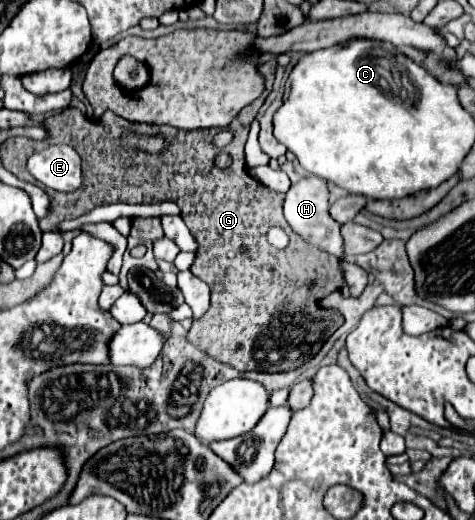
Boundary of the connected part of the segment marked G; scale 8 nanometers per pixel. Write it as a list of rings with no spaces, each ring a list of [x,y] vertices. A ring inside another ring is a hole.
[[[262,94],[258,100],[244,106],[232,122],[230,128],[234,130],[234,140],[230,142],[228,152],[232,154],[232,164],[228,168],[218,168],[214,164],[214,156],[226,152],[212,142],[220,128],[186,132],[168,124],[160,126],[142,122],[134,128],[126,118],[114,112],[104,112],[98,122],[90,122],[78,108],[72,106],[46,120],[50,142],[70,144],[80,154],[82,186],[70,194],[50,192],[44,188],[46,194],[50,194],[52,212],[46,220],[40,220],[40,228],[44,232],[58,230],[56,222],[80,218],[102,204],[158,200],[176,202],[182,210],[182,220],[200,246],[190,272],[204,280],[212,292],[210,310],[204,318],[194,320],[186,338],[214,360],[224,362],[238,372],[286,372],[312,360],[322,344],[344,324],[340,312],[322,308],[320,300],[336,290],[342,296],[358,296],[362,294],[368,278],[368,272],[364,272],[358,264],[340,258],[340,272],[336,256],[310,248],[310,244],[302,244],[282,216],[282,194],[266,188],[244,172],[244,142],[250,122],[256,118],[264,100],[266,96]],[[124,128],[132,128],[142,134],[160,134],[168,140],[168,148],[162,154],[130,150],[120,142],[120,132]],[[272,226],[282,228],[290,236],[288,248],[278,250],[268,244],[266,232]],[[242,246],[248,246],[246,254],[242,254]]]

